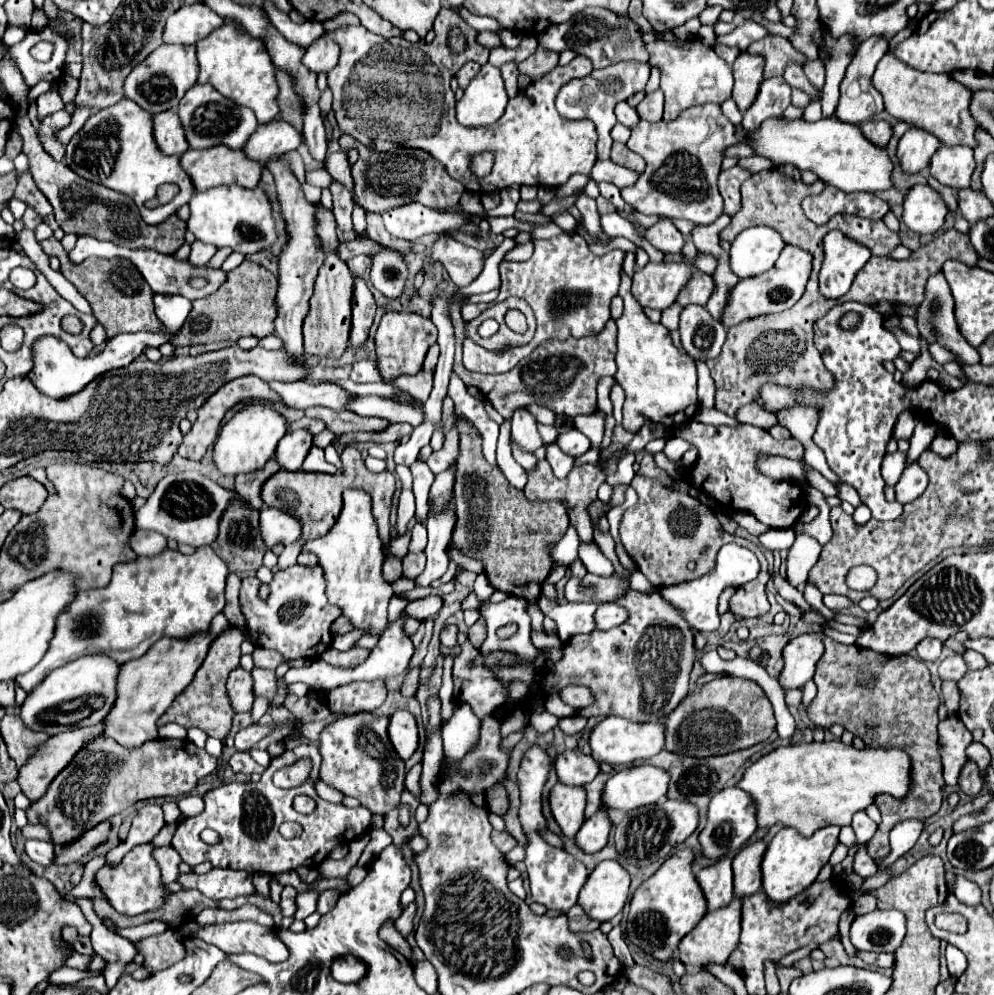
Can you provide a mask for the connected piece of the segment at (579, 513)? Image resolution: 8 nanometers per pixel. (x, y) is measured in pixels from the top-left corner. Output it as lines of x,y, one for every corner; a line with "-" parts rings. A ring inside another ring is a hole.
541,460
537,470
529,474
529,482
525,486
525,496
527,500
531,502
547,502
547,500
557,500
557,502
563,502
567,504
567,514
569,514
569,520
571,520
571,526
577,530
579,534
579,540
581,542
593,542
593,520
589,516
589,506
597,500
597,490
599,486
605,482
605,476
601,474
601,470
593,464
581,464
581,466
575,466
571,470
571,474
563,480
555,478
553,470
549,468
549,462

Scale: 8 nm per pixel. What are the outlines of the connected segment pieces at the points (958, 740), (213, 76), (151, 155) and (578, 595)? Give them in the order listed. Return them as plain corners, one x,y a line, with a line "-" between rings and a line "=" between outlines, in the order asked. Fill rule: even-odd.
951,716
943,722
939,722
939,740
941,740
941,758
943,758
943,778
947,786
957,786
957,780
953,780
953,774
959,776
963,764
967,762
965,748
973,742
971,732
967,732
965,724
=
223,24
219,30
215,28
207,38
197,42
197,62
199,62
199,84
211,84
223,96
235,100
235,104
251,108
259,120
259,124
267,124
275,120
279,114
275,96
275,66
267,56
267,48
257,38
251,38
243,32
237,32
233,24
=
125,98
119,100
117,104
103,108
99,112
95,112
93,116
89,116
85,126
67,144
65,164
75,174
83,176
85,180
103,184
103,186
107,186
115,192
123,192
131,198
137,196
135,204
147,224
163,222
167,216
175,214
183,204
187,204
193,194
193,184
191,184
189,176
183,172
183,168
179,166
179,158
165,156
163,152
159,152
159,148
153,140
151,114
143,112
135,102
125,100
-
113,168
115,168
115,174
111,178
-
165,182
177,182
179,194
169,204
163,204
153,210
145,208
143,202
155,198
157,186
161,186
=
587,574
583,580
571,576
565,586
565,598
569,602
615,602
627,590
627,582
617,574
603,578
595,574

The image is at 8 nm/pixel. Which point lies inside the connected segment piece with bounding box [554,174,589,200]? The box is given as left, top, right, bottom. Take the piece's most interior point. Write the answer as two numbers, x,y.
578,181

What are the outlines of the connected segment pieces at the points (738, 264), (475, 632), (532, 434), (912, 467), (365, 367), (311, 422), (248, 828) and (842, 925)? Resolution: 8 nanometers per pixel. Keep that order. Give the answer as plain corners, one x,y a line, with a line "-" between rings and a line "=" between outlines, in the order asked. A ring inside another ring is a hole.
755,226
743,230
729,250
729,266
735,276
751,278
767,272
779,258
785,242
779,232
767,226
=
483,616
469,628
469,640
475,644
475,648
481,646
481,642
487,638
487,624
483,620
=
519,408
513,414
511,442
517,444
523,452
535,452
539,446
543,446
541,436
535,426
535,418
525,408
=
913,462
903,470
899,482
895,484
897,502
899,504
913,502
921,492
925,492
925,488
927,488
927,472
919,468
919,462
=
361,360
353,364
351,380
361,384
361,382
385,382
383,376
379,376
379,368
375,368
373,360
=
303,418
303,420
297,420
297,422
293,422
293,424
289,424
289,430
295,430
295,428
303,428
303,430
307,430
307,432
313,432
313,436
315,434
319,434
321,430
325,430
325,424
321,422
321,420
315,420
315,418
=
299,744
297,748
293,750
285,750
281,756
273,758
269,768
263,772
261,780
259,782
229,782
229,784
223,784
221,788
213,788
205,794
205,810
193,818
183,818
177,826
177,832
173,836
173,848
179,852
181,860
187,862
191,868
201,864
201,862
211,862
215,868
233,868
233,870
247,870
247,872
265,872
265,874
279,874
279,872
287,872
287,870
295,870
299,866
313,866
317,868
327,856
329,852
337,846
337,844
343,844
345,840
345,834
351,834
351,840
361,836
363,830
367,832
369,828
369,822
371,822
371,812
365,808
365,806
359,806
359,808
347,808
343,806
341,802
339,804
333,804
333,802
327,802
323,798
319,798
319,794
315,792
315,782
319,780
319,768
321,768
321,756
319,756
319,748
315,744
-
301,756
309,756
313,760
313,772
311,772
311,782
299,786
299,788
289,788
289,790
283,790
283,788
277,788
271,778
275,774
275,770
279,768
285,768
289,764
293,764
295,760
299,760
-
295,794
309,794
311,798
315,798
317,802
317,810
311,814
311,816
305,816
305,814
297,814
291,806
293,802
293,796
-
287,820
293,820
293,822
299,822
303,826
303,834
299,838
293,838
293,840
287,840
279,834
279,824
281,822
287,822
-
205,828
211,828
219,834
219,842
217,844
205,844
201,840
201,832
=
846,910
840,917
838,930
841,935
841,943
844,946
846,952
849,955
856,956
856,949
852,946
849,938
849,930
853,920
854,914
852,913
852,911
850,913
849,910

